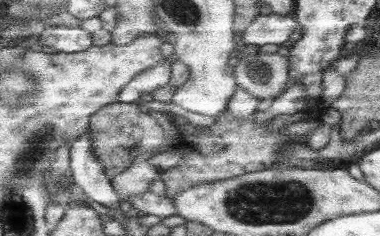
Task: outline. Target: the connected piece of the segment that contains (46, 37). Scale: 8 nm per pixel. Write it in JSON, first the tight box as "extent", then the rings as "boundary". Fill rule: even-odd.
{"extent":[38,26,94,53],"boundary":[[[49,26],[41,34],[38,42],[43,45],[47,53],[84,52],[94,46],[92,33],[84,27]]]}

